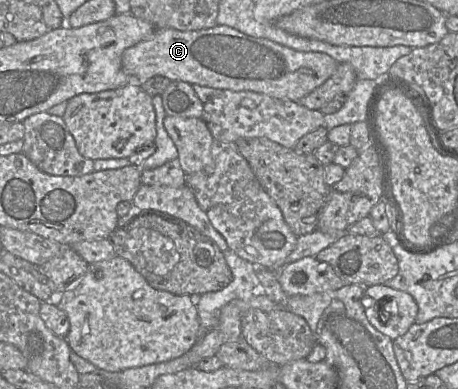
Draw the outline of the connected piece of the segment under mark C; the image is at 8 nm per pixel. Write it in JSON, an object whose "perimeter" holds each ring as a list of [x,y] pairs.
{"perimeter":[[[226,25],[191,31],[156,29],[150,38],[127,48],[121,62],[123,70],[134,82],[160,75],[171,81],[221,90],[253,91],[294,102],[322,85],[338,66],[338,62],[325,53],[297,51]]]}

